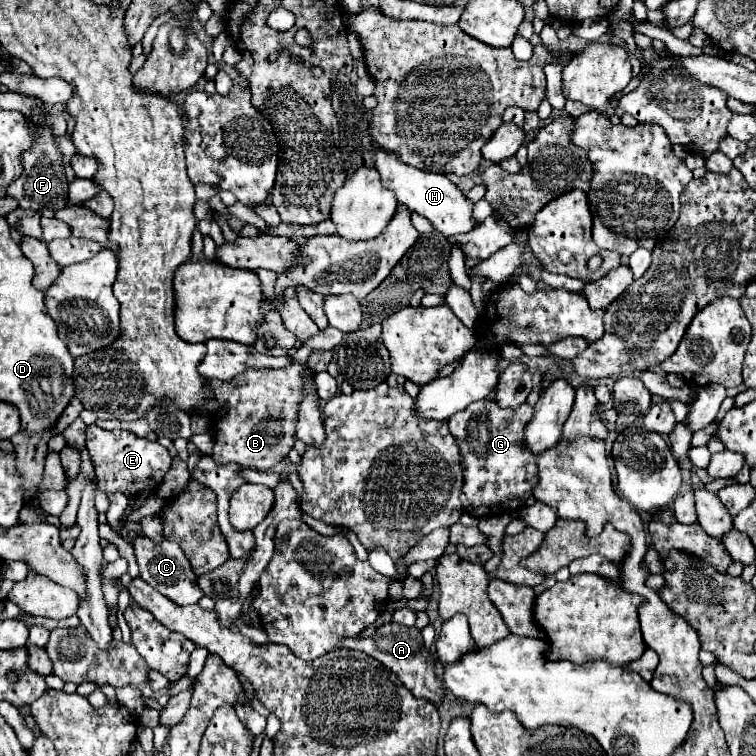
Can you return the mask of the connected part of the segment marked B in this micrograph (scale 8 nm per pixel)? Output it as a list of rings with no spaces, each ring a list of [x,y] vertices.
[[[289,363],[281,369],[251,369],[243,371],[241,375],[233,377],[231,381],[209,381],[209,387],[213,389],[217,401],[221,405],[227,405],[225,415],[217,415],[217,435],[213,441],[213,453],[211,457],[215,463],[243,463],[245,467],[253,467],[259,471],[275,467],[279,461],[287,457],[287,453],[293,449],[295,443],[295,421],[299,413],[299,403],[303,401],[303,371],[307,371],[307,363]]]

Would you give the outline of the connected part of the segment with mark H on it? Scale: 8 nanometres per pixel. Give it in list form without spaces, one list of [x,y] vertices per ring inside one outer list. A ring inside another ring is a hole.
[[[373,143],[373,153],[375,153],[375,169],[381,173],[383,187],[391,189],[401,205],[427,217],[431,221],[431,225],[447,237],[467,233],[467,231],[471,231],[471,227],[475,227],[475,221],[471,219],[473,203],[445,175],[429,173],[429,171],[421,171],[417,167],[405,165],[395,153],[389,153],[387,149],[379,147],[377,143]]]

